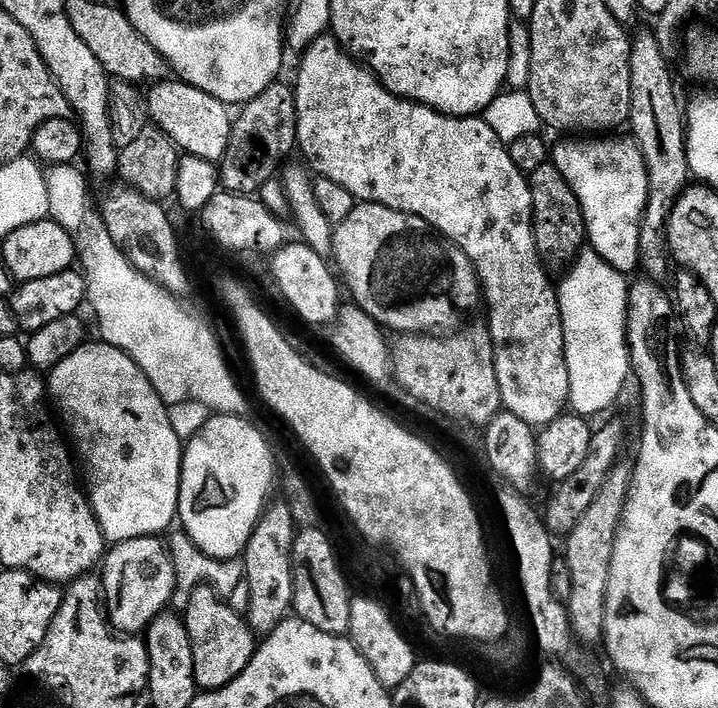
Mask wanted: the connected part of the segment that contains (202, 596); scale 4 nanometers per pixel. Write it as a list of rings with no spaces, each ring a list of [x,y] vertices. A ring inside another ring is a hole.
[[[201,586],[193,590],[188,607],[183,609],[182,623],[193,654],[197,689],[211,690],[234,682],[256,653],[258,640],[247,619],[228,604],[212,587]]]

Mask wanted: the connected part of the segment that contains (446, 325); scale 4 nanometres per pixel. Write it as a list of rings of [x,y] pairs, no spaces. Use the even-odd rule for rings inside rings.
[[[357,203],[350,218],[335,225],[331,259],[334,264],[336,260],[335,267],[342,277],[343,287],[352,288],[351,299],[357,306],[385,329],[393,328],[396,334],[432,334],[437,330],[459,329],[464,324],[464,316],[482,304],[480,277],[464,251],[422,218],[390,206]]]

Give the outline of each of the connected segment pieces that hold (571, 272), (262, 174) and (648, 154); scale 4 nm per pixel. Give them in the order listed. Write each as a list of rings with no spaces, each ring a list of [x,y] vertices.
[[[591,250],[581,251],[580,255],[576,257],[574,263],[563,273],[562,279],[558,284],[558,295],[560,297],[560,317],[562,318],[562,330],[564,331],[564,357],[566,358],[566,370],[568,371],[568,381],[570,382],[570,394],[568,395],[568,402],[571,411],[575,415],[583,416],[585,418],[593,418],[599,412],[604,412],[620,395],[624,392],[624,383],[627,382],[628,376],[630,380],[630,373],[632,372],[632,357],[628,350],[628,290],[630,287],[625,273],[614,270],[614,266],[610,266],[601,258],[599,254]]]
[[[283,82],[271,84],[266,90],[262,90],[262,94],[258,94],[258,98],[254,98],[250,103],[243,105],[239,112],[240,117],[237,115],[232,123],[227,153],[218,168],[219,183],[225,192],[236,195],[255,195],[275,177],[273,175],[276,170],[278,172],[283,165],[282,160],[286,159],[291,152],[297,151],[296,94],[293,85],[291,83],[283,84]]]
[[[653,31],[633,37],[629,123],[631,135],[642,150],[648,171],[648,201],[644,221],[640,224],[640,263],[643,271],[648,271],[645,273],[652,278],[661,278],[668,272],[668,219],[676,200],[690,184],[686,118],[667,63],[669,61]]]

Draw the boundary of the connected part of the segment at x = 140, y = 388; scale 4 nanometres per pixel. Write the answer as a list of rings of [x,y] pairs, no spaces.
[[[95,343],[81,344],[78,350],[54,365],[46,376],[47,395],[54,408],[56,403],[66,432],[68,427],[70,440],[72,435],[71,443],[79,463],[80,460],[84,463],[82,476],[86,481],[86,492],[105,537],[119,542],[135,536],[161,535],[173,527],[171,524],[175,523],[180,510],[181,463],[184,460],[182,441],[168,417],[169,405],[156,393],[146,374],[142,374],[138,365],[121,348]]]

